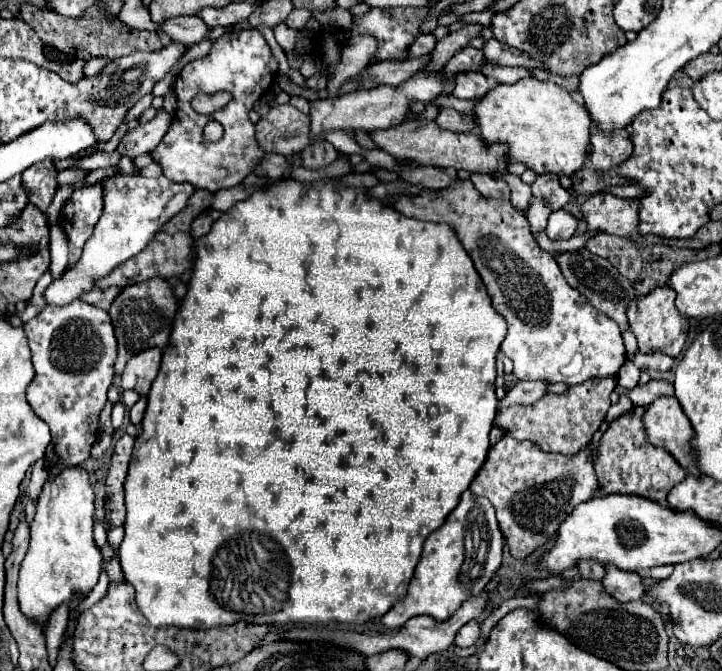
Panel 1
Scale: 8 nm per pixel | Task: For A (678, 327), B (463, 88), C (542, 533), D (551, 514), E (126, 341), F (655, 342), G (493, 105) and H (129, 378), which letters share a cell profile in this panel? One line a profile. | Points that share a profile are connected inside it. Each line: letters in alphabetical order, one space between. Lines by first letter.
A F
B
C D
E
G
H

